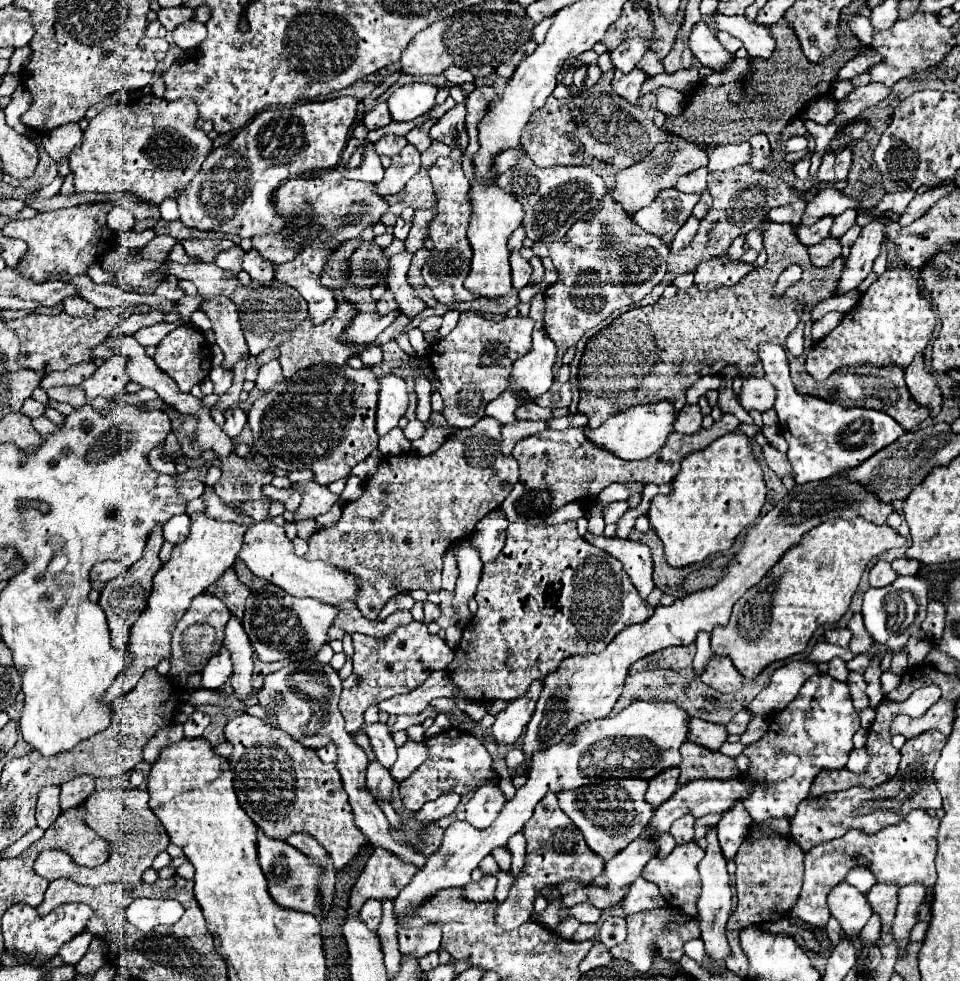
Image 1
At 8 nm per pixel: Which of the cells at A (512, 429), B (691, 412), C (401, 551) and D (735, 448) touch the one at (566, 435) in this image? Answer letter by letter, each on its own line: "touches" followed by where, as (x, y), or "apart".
A: touches (525, 438)
B: touches (687, 433)
C: touches (515, 482)
D: touches (701, 449)

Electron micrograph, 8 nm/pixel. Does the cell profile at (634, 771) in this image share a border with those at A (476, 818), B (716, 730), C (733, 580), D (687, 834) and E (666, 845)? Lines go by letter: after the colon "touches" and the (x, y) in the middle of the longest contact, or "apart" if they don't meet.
A: touches (486, 827)
B: touches (688, 728)
C: touches (562, 739)
D: apart
E: apart

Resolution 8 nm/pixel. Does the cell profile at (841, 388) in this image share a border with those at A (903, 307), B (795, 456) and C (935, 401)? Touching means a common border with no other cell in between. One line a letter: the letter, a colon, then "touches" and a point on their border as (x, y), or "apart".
A: touches (813, 375)
B: touches (837, 402)
C: touches (913, 396)

